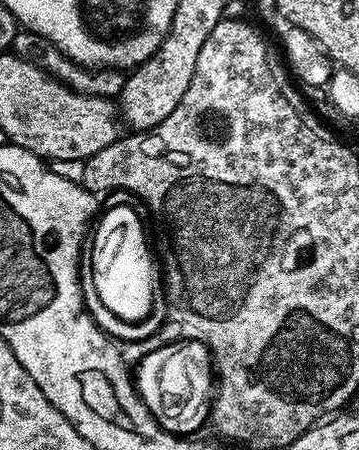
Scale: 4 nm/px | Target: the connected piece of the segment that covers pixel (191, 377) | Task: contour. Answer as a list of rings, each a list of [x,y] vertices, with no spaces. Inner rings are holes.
[[[184,339],[149,353],[135,370],[138,394],[153,418],[169,434],[196,433],[209,414],[213,390],[213,361],[207,345],[197,339]]]

